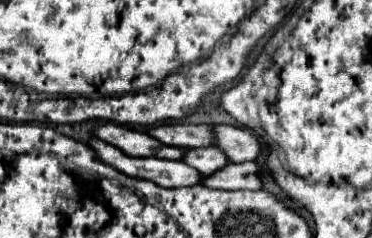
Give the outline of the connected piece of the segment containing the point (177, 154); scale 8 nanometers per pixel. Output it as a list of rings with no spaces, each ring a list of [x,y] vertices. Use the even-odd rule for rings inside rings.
[[[110,123],[100,125],[96,129],[96,137],[118,147],[130,157],[160,157],[160,159],[180,161],[186,155],[186,149],[164,145],[158,139],[150,137],[148,133],[134,131],[132,127],[124,127],[124,125],[110,125]]]

